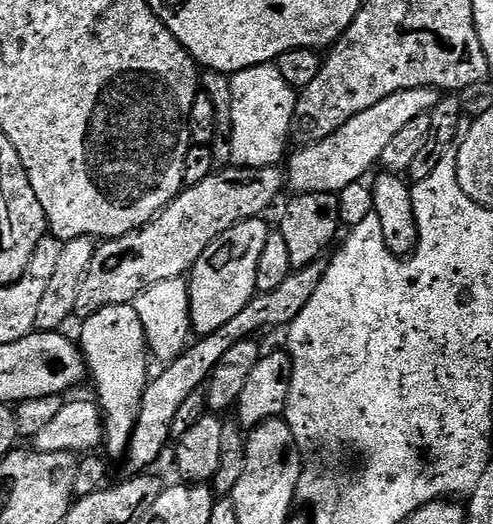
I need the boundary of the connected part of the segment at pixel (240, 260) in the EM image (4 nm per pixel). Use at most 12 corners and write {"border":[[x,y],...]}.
{"border":[[269,228],[226,230],[189,272],[191,324],[209,335],[256,297]]}

